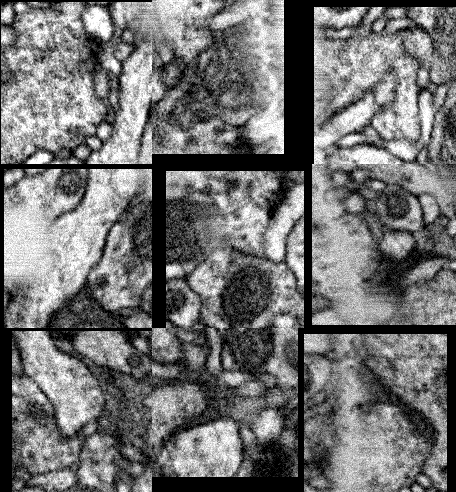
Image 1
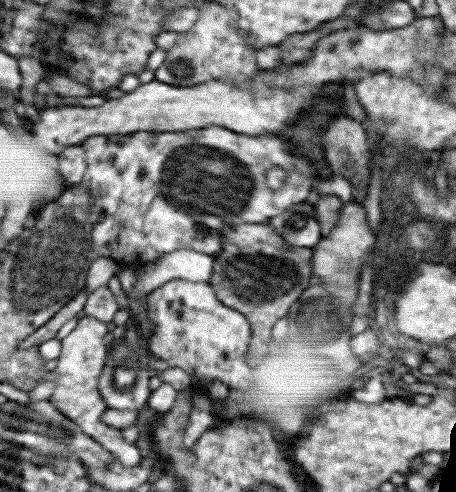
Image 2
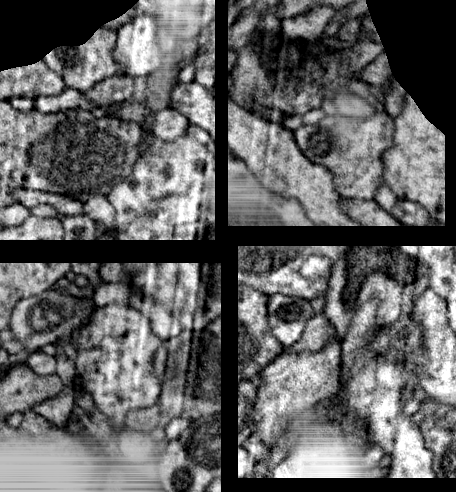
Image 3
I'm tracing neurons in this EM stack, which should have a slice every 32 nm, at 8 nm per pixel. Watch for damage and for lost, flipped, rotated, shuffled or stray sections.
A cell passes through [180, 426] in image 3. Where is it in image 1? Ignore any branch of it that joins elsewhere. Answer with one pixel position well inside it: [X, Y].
[284, 321]

